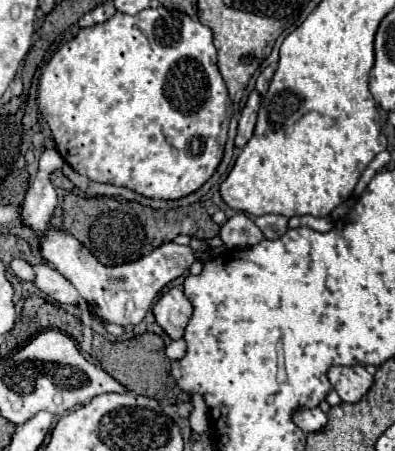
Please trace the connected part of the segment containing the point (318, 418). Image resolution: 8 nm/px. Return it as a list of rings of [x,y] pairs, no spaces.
[[[314,407],[314,409],[306,409],[306,411],[298,411],[294,415],[294,423],[304,433],[314,433],[314,431],[320,431],[326,425],[326,415],[320,407]]]

